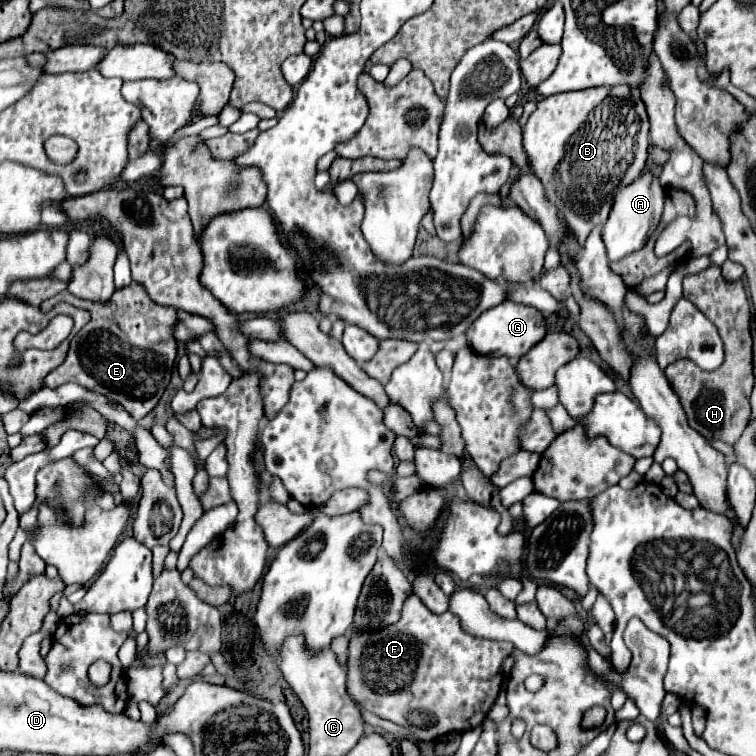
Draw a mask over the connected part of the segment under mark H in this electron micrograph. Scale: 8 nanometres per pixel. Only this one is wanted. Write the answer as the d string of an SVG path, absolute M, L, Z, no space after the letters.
M711 266L699 274L683 278L683 296L691 300L717 328L725 346L725 362L717 370L703 370L693 360L675 360L665 368L665 374L681 398L689 426L701 436L733 444L751 418L749 396L755 384L753 376L753 338L751 338L751 308L743 282L725 282L721 268Z

